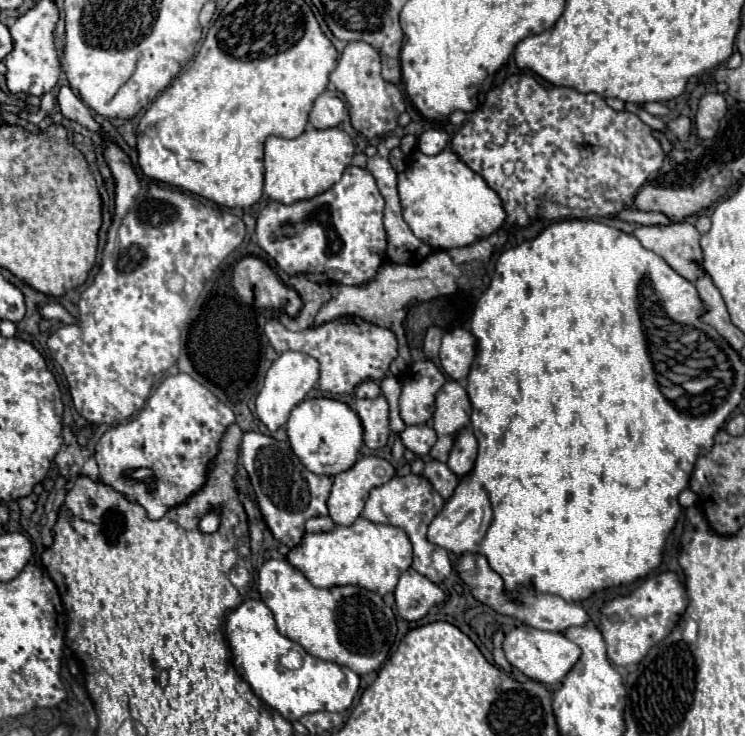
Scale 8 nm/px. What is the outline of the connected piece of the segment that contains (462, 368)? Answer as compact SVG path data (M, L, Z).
M454 329L444 333L440 349L440 367L450 379L454 381L466 379L474 355L476 355L476 339L470 331Z

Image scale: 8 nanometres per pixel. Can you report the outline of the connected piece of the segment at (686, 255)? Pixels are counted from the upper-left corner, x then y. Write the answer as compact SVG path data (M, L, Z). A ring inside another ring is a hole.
M672 223L668 227L640 227L634 231L638 241L660 255L678 275L696 281L702 275L700 235L690 223Z

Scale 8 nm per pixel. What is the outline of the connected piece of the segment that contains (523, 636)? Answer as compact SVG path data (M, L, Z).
M520 625L520 627L512 629L504 637L502 649L506 653L506 659L518 671L522 671L526 677L530 677L534 681L540 681L544 685L560 683L580 657L580 647L576 643L572 643L570 639L566 639L562 633L542 631L542 629L534 629L534 627L528 627L528 625Z

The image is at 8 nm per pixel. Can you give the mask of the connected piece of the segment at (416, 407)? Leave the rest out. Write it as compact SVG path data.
M428 359L414 363L402 381L400 417L406 425L424 425L432 419L434 397L446 383L444 373Z

